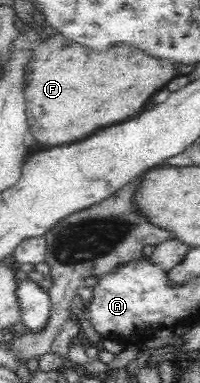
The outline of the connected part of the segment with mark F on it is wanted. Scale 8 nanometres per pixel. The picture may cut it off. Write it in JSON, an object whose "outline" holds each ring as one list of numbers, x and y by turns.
{"outline":[[53,31,37,45,33,61,27,66,28,132,37,144,55,147,81,141,107,126,135,118,149,99,177,77,178,66,128,43,93,50]]}

